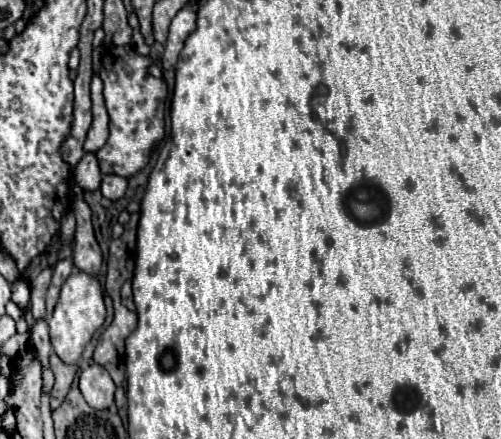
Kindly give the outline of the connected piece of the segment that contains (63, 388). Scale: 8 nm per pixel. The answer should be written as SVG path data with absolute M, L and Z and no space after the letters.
M50 353L50 369L54 373L54 387L50 391L50 411L56 411L62 405L62 401L66 399L78 367L66 365L58 359L56 353Z

